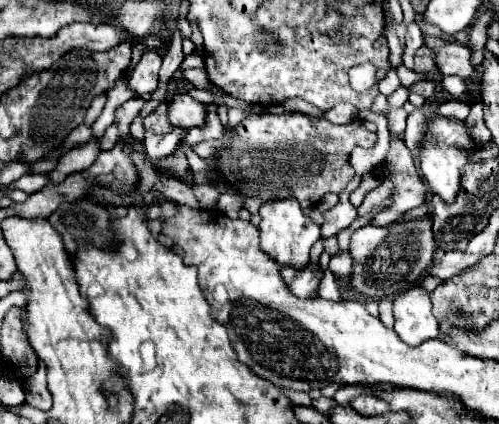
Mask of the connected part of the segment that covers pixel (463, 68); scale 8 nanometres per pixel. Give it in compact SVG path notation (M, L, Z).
M425 35L425 43L437 53L437 69L443 75L461 75L471 77L475 67L471 63L471 51L459 41L445 41L439 37Z

